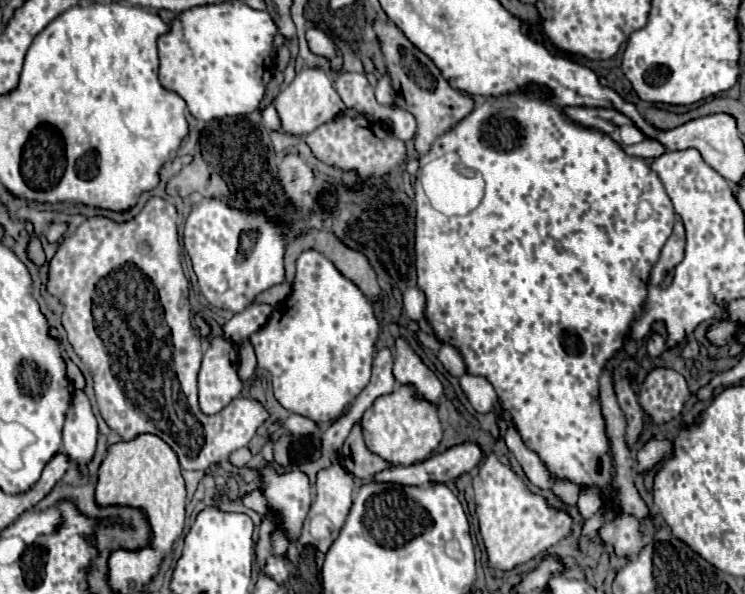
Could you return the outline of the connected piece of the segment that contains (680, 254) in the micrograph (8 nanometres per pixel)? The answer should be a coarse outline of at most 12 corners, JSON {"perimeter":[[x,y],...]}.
{"perimeter":[[674,224],[672,236],[662,248],[660,260],[650,272],[650,284],[664,276],[684,258],[684,224]]}

